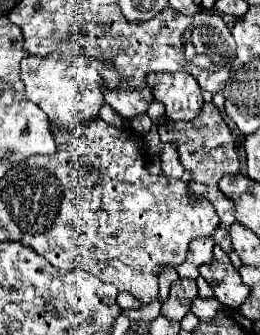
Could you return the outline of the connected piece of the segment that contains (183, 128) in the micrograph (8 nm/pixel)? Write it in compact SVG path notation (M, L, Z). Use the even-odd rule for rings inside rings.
M204 104L202 112L192 122L168 122L158 128L162 142L176 142L182 166L192 172L194 182L200 184L218 184L220 178L228 172L238 172L238 154L230 128L226 126L222 114L214 104Z

